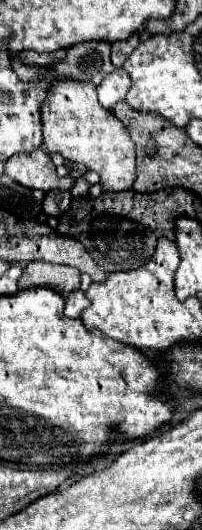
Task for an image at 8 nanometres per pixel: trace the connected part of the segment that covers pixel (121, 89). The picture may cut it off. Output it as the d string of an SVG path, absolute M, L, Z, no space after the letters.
M115 69L113 75L109 75L107 79L103 79L103 83L97 87L99 103L105 109L111 109L113 105L117 105L119 101L125 99L129 87L131 87L131 77L127 75L127 71Z

